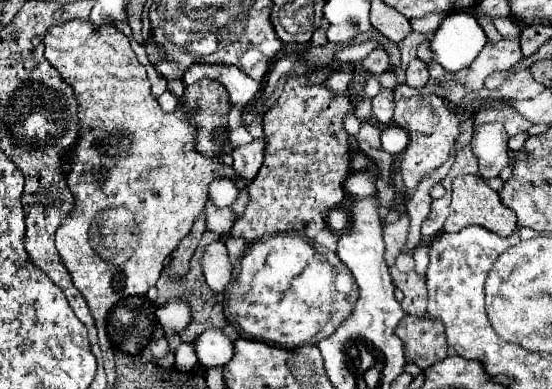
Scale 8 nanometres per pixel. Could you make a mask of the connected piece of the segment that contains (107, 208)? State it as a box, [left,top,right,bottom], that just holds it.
[43,20,237,372]

